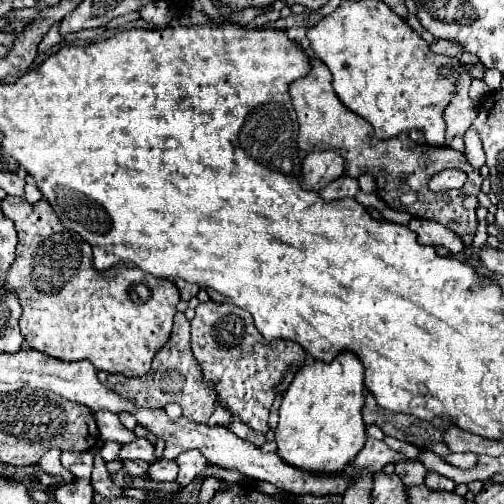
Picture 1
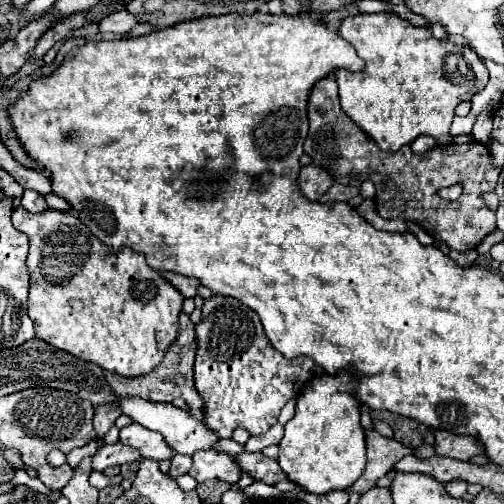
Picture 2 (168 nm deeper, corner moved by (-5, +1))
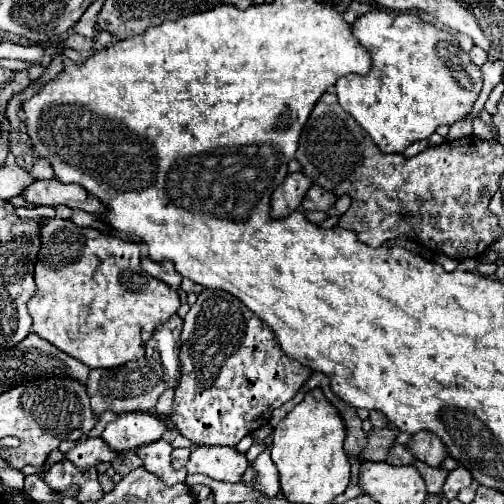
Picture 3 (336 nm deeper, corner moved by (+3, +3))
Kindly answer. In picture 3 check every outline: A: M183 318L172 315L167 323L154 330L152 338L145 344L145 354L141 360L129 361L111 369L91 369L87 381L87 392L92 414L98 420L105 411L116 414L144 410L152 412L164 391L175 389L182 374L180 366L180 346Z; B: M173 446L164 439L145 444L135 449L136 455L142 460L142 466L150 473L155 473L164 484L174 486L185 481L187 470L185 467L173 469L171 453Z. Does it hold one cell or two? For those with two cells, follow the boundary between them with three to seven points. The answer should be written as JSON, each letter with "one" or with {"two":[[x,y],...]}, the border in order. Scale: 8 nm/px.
{"A":"one","B":"one"}

